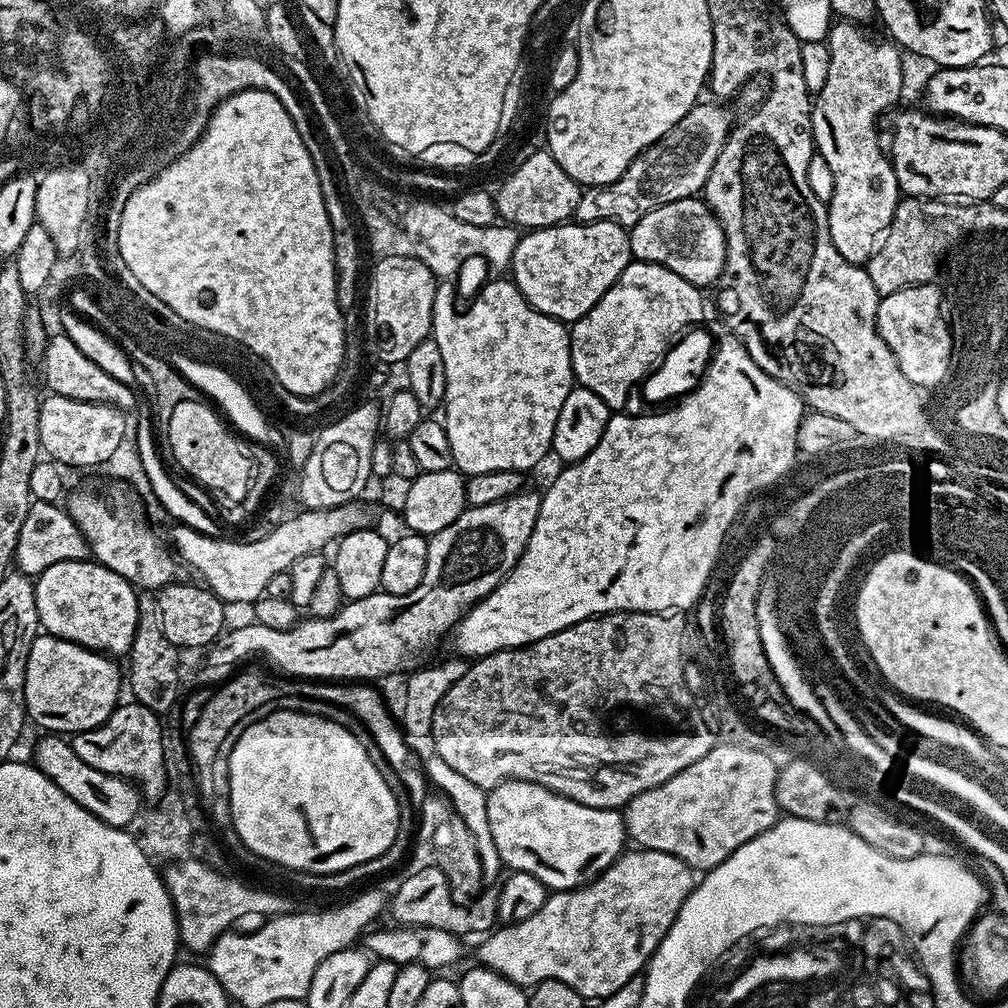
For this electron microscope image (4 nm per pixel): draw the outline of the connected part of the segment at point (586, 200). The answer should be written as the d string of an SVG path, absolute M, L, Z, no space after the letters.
M698 102L674 127L666 130L658 142L643 148L614 182L585 187L580 194L575 219L582 224L614 222L630 230L639 220L646 218L650 210L678 202L687 196L696 196L703 189L734 127L731 114L720 105L723 103L704 103Z

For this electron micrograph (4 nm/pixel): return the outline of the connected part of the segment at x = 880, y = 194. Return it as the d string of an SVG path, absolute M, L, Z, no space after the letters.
M836 22L829 28L826 37L826 44L829 44L832 49L828 52L828 73L824 76L824 85L820 88L820 93L815 93L814 103L812 106L812 139L814 141L815 151L822 158L826 158L826 163L829 164L830 170L834 174L834 194L826 202L828 209L828 225L830 226L830 238L834 242L834 250L838 250L838 254L842 254L842 258L846 258L846 262L851 264L867 265L868 259L878 250L880 241L885 232L887 232L890 222L894 218L894 210L896 203L901 200L902 193L898 186L898 178L892 169L892 161L889 160L887 151L882 147L882 140L876 137L876 116L880 116L896 99L900 96L900 91L904 88L904 68L900 65L901 49L895 43L887 42L883 44L880 40L875 40L870 33L859 24L851 22Z

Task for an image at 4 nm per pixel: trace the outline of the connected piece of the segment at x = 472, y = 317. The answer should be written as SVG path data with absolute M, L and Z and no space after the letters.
M448 278L441 279L436 286L436 297L434 298L434 314L432 315L431 339L438 342L442 350L442 362L446 366L446 394L442 405L442 423L446 434L450 438L450 450L452 451L453 465L461 473L473 476L474 474L486 474L494 470L515 470L524 472L532 468L544 455L549 455L554 438L554 426L558 422L558 410L562 410L562 402L566 402L566 394L574 386L572 375L572 359L570 358L570 335L569 329L561 321L553 316L542 314L528 303L528 299L516 288L515 283L508 278L492 278L488 285L472 300L472 305L465 312L456 312L456 292L452 289L453 281Z

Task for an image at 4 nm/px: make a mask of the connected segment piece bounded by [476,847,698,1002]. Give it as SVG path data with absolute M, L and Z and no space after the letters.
M637 847L632 851L636 852L631 852L631 850L621 852L618 859L605 872L600 873L593 880L589 880L588 883L583 884L580 888L565 888L553 891L549 895L548 901L542 906L542 910L538 910L538 914L533 914L531 918L526 918L526 922L505 924L487 933L481 939L484 941L481 942L480 949L476 952L477 958L480 959L477 961L483 967L489 968L490 971L497 972L499 976L505 976L511 984L531 986L543 980L566 982L566 986L574 986L574 990L578 990L578 994L588 1002L592 1002L592 1000L603 1002L608 997L613 996L615 992L623 990L626 985L633 983L645 971L648 961L656 953L656 948L662 942L662 938L666 938L670 926L678 918L678 910L682 910L686 898L692 893L692 889L696 887L698 880L692 867L686 862L682 862L682 858L674 858L674 854L662 854L658 850L642 847Z

